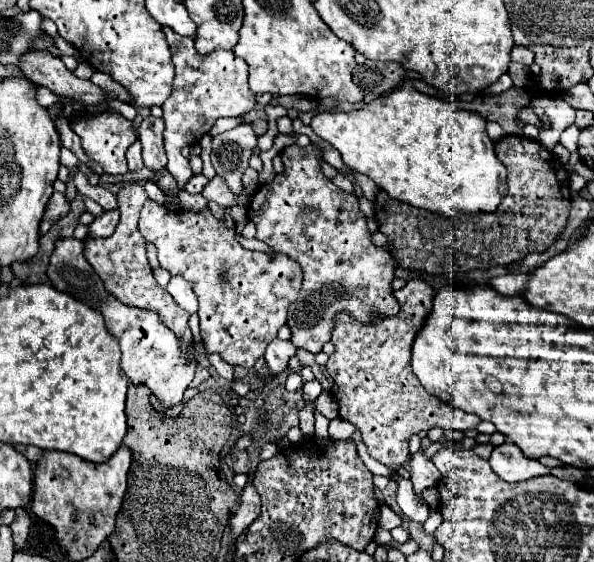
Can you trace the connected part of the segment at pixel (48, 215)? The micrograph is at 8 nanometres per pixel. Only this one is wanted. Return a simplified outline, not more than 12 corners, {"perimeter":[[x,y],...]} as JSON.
{"perimeter":[[53,193],[41,219],[41,235],[69,213],[63,193]]}

